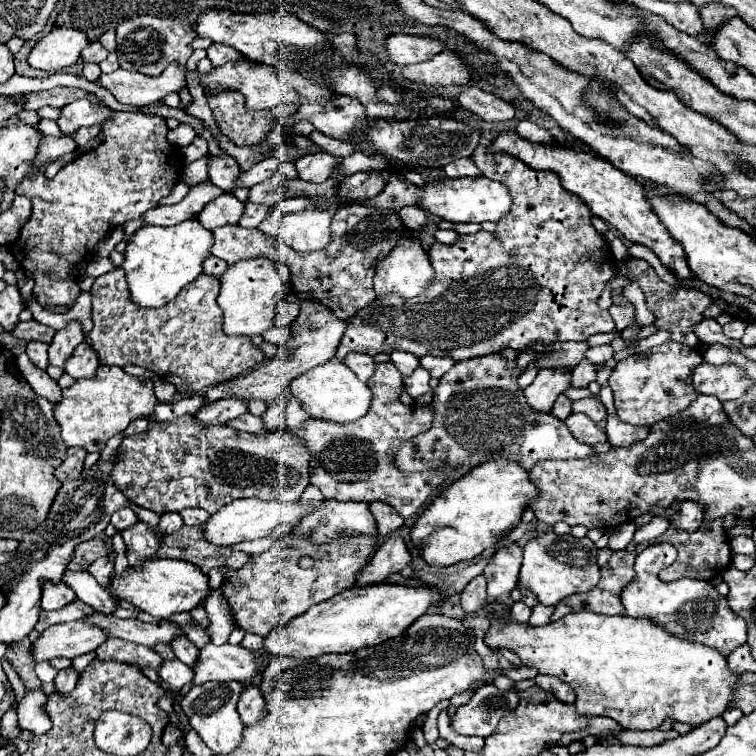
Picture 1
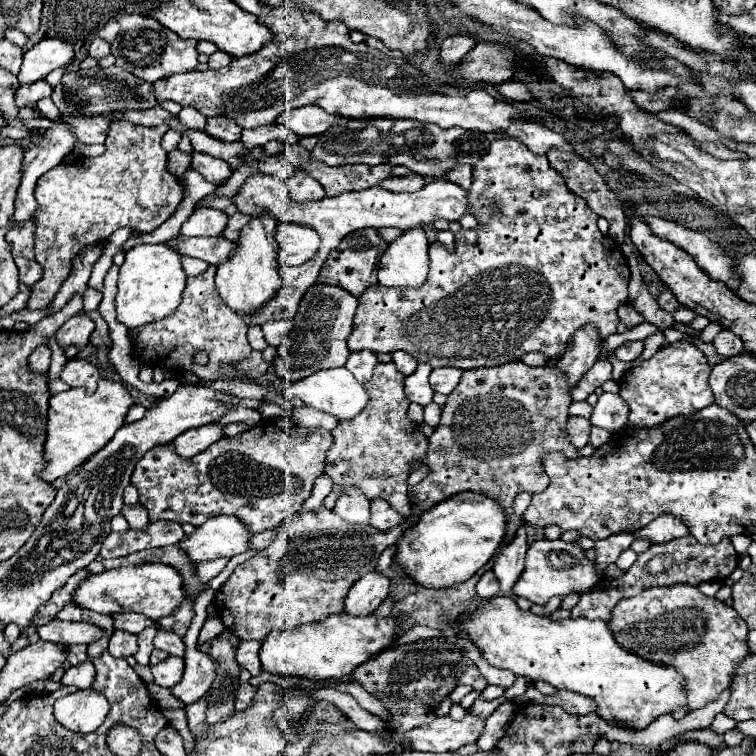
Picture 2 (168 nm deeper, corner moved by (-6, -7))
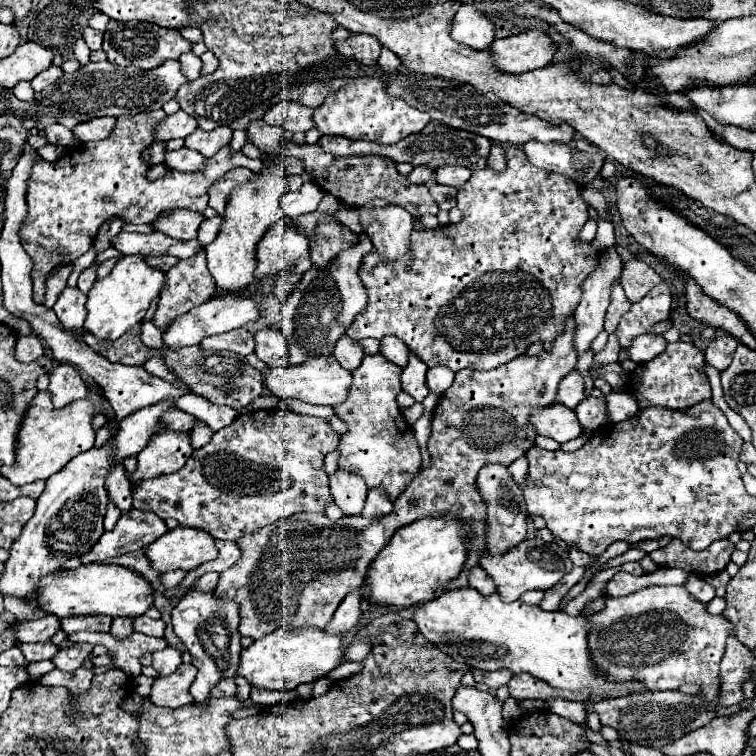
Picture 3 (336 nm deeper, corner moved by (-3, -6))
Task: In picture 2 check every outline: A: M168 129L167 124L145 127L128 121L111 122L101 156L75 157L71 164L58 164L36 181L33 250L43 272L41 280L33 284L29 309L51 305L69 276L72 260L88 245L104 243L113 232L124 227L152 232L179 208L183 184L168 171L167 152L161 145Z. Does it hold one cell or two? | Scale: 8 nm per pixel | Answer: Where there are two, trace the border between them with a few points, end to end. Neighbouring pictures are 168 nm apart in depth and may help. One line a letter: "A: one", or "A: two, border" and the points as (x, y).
A: one

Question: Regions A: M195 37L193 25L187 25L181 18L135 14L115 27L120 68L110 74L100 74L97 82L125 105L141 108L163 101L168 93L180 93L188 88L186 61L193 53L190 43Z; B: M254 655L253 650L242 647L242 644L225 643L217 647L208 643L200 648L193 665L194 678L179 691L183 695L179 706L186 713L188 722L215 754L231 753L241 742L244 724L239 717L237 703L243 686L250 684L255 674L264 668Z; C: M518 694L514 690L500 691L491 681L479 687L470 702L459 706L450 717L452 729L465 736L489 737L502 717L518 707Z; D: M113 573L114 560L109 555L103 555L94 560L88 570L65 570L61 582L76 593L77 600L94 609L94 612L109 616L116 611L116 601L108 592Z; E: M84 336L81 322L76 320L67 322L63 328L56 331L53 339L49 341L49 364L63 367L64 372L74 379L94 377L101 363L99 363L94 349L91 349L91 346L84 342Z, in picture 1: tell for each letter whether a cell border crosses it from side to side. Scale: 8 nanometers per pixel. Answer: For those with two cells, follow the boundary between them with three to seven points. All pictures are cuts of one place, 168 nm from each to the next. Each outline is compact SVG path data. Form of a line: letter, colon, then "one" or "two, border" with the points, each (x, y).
A: two, border (185, 66), (173, 60), (157, 75), (153, 76), (120, 68)
B: two, border (244, 684), (235, 679), (207, 681), (193, 686), (183, 696)
C: one
D: two, border (87, 572), (98, 581), (107, 590)
E: two, border (83, 342), (80, 342), (73, 349), (63, 364), (64, 367)

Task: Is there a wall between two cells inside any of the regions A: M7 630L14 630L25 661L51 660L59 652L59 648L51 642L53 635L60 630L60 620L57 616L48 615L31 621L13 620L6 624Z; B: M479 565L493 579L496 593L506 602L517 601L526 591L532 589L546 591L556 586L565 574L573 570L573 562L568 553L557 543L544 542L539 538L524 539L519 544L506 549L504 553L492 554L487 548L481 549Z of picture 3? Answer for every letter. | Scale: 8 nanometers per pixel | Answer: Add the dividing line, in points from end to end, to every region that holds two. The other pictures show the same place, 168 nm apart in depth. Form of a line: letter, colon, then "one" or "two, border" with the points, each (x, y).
A: two, border (50, 640), (34, 642), (18, 642)
B: one

